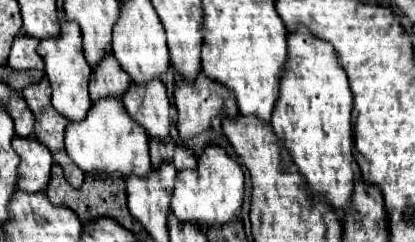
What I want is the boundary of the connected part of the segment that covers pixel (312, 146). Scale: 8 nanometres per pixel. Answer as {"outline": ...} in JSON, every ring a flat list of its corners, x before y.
{"outline":[[303,26,289,32,287,72,283,72,283,84,279,84,279,100,275,102,271,126,307,178,311,190,323,194,341,212,347,212,351,206,355,176,351,106,353,94,335,48]]}

